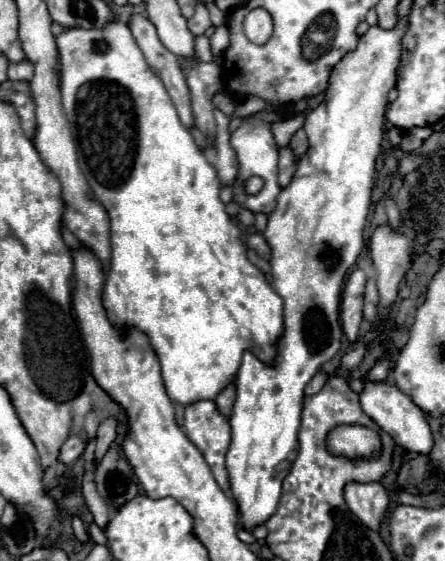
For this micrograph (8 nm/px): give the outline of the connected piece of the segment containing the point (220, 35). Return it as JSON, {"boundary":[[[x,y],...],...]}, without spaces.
{"boundary":[[[217,26],[215,34],[211,36],[211,48],[213,48],[213,54],[221,56],[229,46],[229,28],[227,26]]]}

